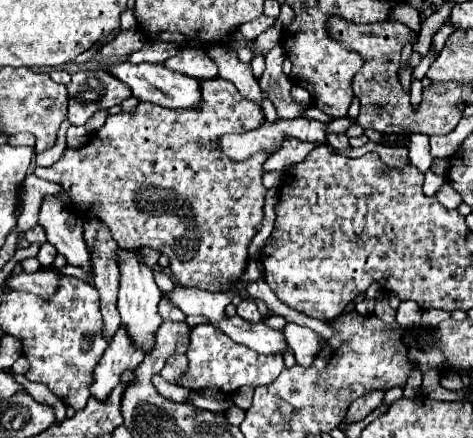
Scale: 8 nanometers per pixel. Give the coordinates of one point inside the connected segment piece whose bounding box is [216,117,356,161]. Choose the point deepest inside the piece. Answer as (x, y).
(269, 137)

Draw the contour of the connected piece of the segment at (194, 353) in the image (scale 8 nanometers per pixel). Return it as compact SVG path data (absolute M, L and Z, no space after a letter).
M202 323L192 329L186 357L190 361L190 369L182 377L180 385L188 387L192 391L214 387L224 393L234 393L244 385L260 387L260 385L272 383L272 379L276 379L280 375L280 371L284 369L284 359L280 353L260 355L260 353L252 351L250 347L234 343L222 331L216 331L216 327L212 327L210 323Z

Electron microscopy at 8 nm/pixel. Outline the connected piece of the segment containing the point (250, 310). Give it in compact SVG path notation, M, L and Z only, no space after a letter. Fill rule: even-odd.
M244 299L244 301L240 301L240 303L238 303L238 315L240 315L242 319L252 321L252 323L262 321L262 317L260 317L260 313L258 313L258 309L256 309L256 301L254 301L254 299Z

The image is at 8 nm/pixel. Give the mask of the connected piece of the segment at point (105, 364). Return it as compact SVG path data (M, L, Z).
M120 327L120 331L116 331L112 343L104 351L104 357L94 369L94 383L88 387L90 395L106 401L110 391L122 381L122 375L126 371L134 371L142 363L142 359L144 357L140 355L140 351L136 351L136 347L128 343L124 327Z

